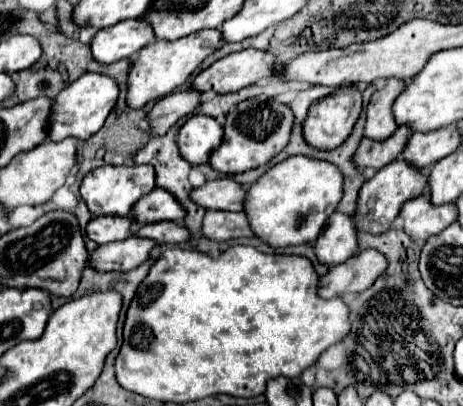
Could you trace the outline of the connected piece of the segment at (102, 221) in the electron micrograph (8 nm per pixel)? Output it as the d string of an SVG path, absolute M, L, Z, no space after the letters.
M93 217L87 223L87 237L97 245L105 245L111 241L123 241L129 237L133 219L131 217Z

